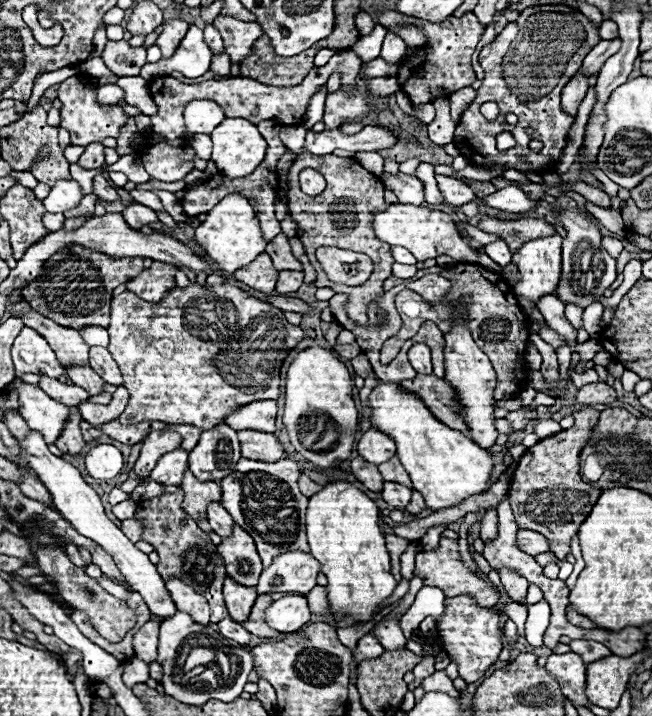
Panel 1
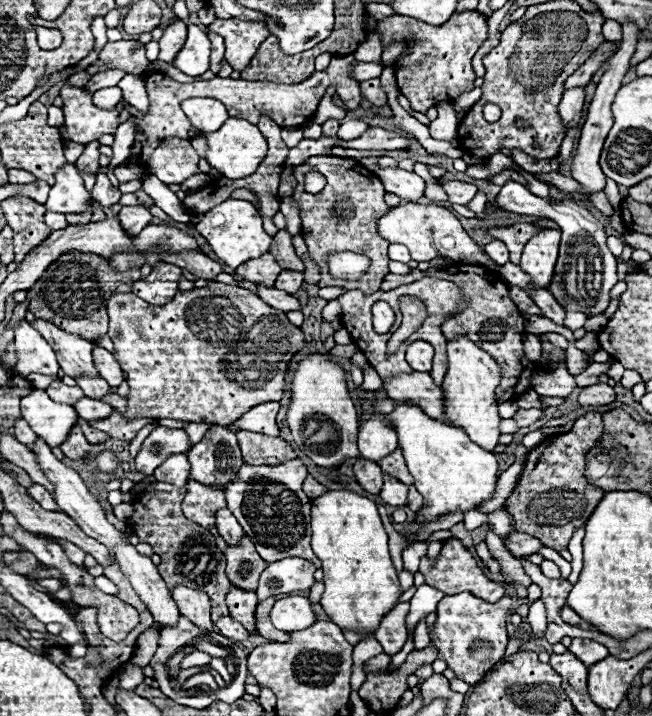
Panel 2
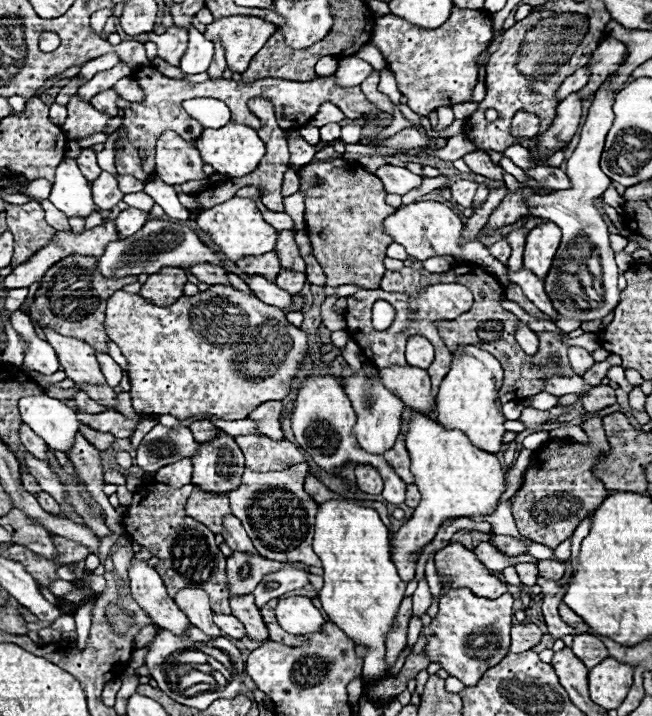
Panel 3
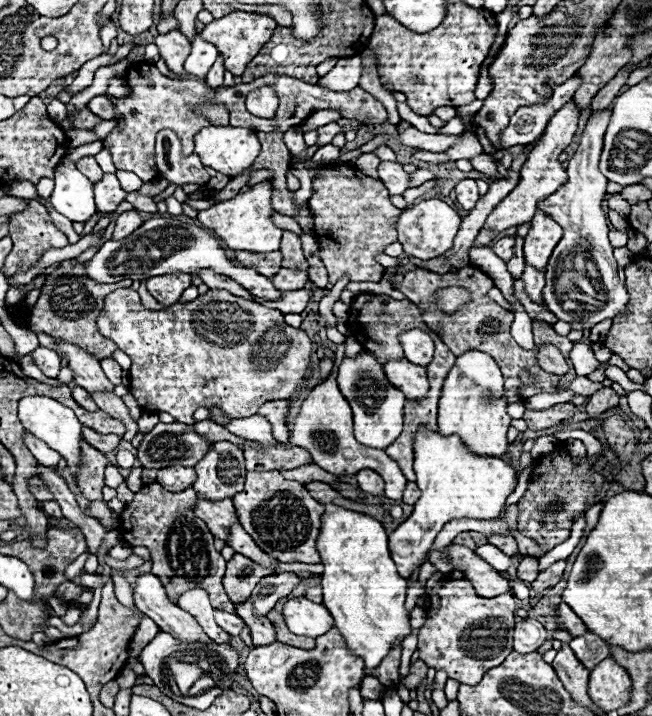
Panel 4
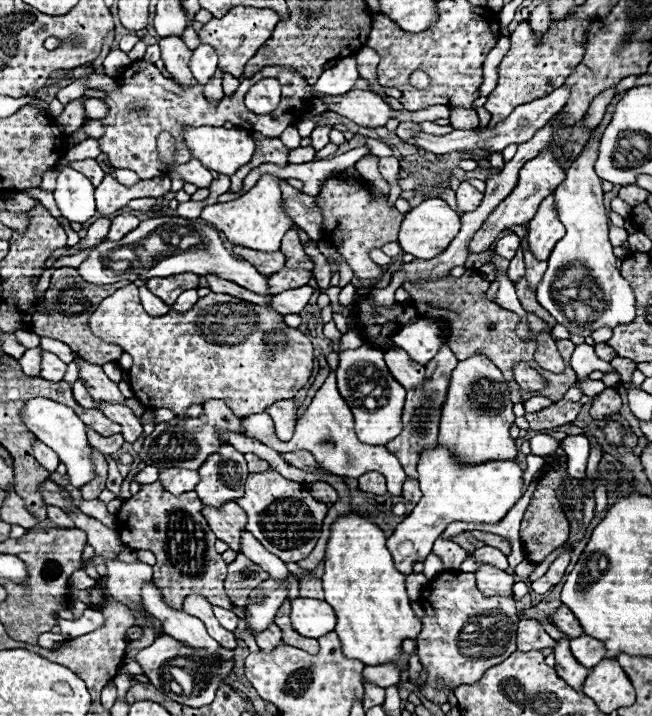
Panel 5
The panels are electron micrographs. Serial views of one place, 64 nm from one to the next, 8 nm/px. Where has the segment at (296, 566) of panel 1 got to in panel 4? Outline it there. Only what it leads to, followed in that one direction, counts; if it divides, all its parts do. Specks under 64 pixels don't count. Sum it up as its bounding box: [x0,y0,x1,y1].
[252,572,304,616]

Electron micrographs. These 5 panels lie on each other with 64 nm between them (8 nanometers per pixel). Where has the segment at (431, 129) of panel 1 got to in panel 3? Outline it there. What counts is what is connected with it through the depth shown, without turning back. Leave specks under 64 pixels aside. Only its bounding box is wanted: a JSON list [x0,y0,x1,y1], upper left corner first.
[434,106,454,132]

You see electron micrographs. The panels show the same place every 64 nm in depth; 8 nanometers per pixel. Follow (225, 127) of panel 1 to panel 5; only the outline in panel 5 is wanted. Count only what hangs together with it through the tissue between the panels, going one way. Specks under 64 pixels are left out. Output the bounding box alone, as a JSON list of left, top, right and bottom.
[184,126,256,176]

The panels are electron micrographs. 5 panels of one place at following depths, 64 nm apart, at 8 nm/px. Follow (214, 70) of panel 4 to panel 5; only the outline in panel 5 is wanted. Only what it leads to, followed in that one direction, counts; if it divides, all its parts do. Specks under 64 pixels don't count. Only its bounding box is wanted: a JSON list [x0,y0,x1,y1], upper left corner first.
[204,68,224,102]

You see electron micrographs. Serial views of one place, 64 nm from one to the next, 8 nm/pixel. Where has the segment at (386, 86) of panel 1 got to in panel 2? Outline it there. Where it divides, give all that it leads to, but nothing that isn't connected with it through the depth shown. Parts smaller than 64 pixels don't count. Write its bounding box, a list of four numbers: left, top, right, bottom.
[360,78,386,106]

